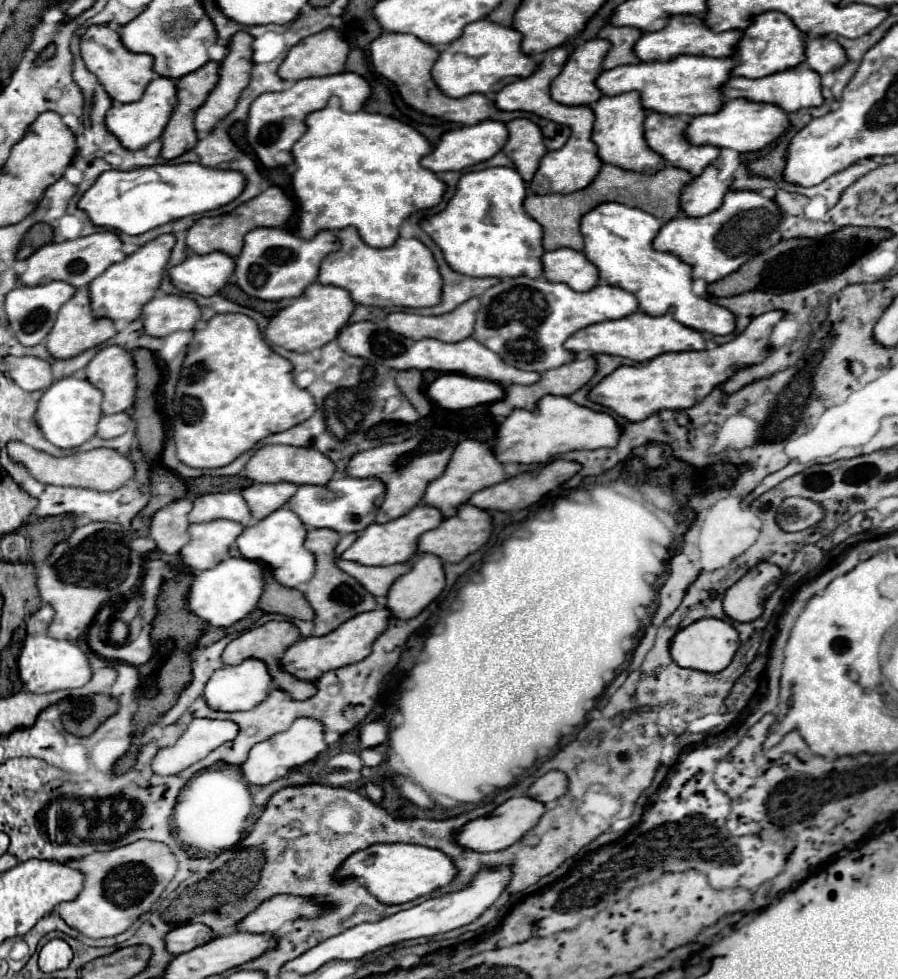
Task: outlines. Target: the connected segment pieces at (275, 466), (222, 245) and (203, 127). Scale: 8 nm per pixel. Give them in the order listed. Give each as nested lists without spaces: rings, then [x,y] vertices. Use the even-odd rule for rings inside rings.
[[[284,444],[262,446],[254,452],[244,468],[246,476],[254,482],[296,482],[296,484],[326,484],[334,472],[336,464],[316,448],[296,448]]]
[[[270,186],[268,190],[264,190],[260,196],[252,198],[250,202],[238,206],[236,210],[222,214],[222,216],[208,216],[208,218],[200,218],[186,234],[186,244],[190,250],[194,250],[196,254],[210,254],[210,252],[226,252],[232,258],[240,256],[240,250],[244,246],[244,234],[248,234],[248,230],[252,228],[260,228],[260,226],[276,226],[282,228],[288,218],[294,212],[294,200],[290,196],[286,196],[278,186]]]
[[[236,32],[236,34],[230,38],[230,54],[228,54],[228,58],[220,64],[220,80],[218,80],[216,88],[210,92],[208,100],[204,102],[204,106],[200,106],[198,116],[196,116],[196,120],[194,120],[198,132],[206,132],[206,134],[212,132],[214,126],[234,110],[234,106],[236,106],[236,102],[238,102],[242,90],[244,90],[244,88],[248,86],[248,82],[250,82],[250,72],[252,72],[252,66],[254,66],[254,62],[252,62],[252,42],[254,42],[254,38],[252,38],[248,32]]]

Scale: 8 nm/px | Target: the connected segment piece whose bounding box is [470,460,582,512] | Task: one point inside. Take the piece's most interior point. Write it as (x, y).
(517, 493)

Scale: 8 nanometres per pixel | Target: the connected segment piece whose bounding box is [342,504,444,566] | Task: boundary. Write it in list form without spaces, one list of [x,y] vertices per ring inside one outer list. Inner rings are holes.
[[[418,504],[408,514],[400,516],[396,520],[390,520],[386,524],[368,526],[368,530],[364,530],[362,536],[358,536],[358,540],[342,554],[342,558],[354,560],[354,562],[360,562],[366,566],[386,566],[386,564],[408,562],[410,558],[420,556],[418,546],[416,546],[420,534],[434,530],[436,526],[440,526],[442,520],[444,520],[444,514],[440,510],[436,510],[434,506],[428,506],[428,504]]]

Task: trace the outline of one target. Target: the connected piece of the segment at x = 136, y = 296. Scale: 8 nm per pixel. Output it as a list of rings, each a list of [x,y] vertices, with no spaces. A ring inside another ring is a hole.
[[[174,234],[158,236],[156,240],[144,244],[134,254],[126,256],[122,262],[112,264],[104,274],[100,274],[96,280],[92,280],[90,282],[90,300],[92,300],[94,316],[110,318],[110,320],[124,320],[124,322],[138,320],[142,316],[144,302],[148,302],[160,288],[164,268],[168,264],[174,244],[176,244]]]

